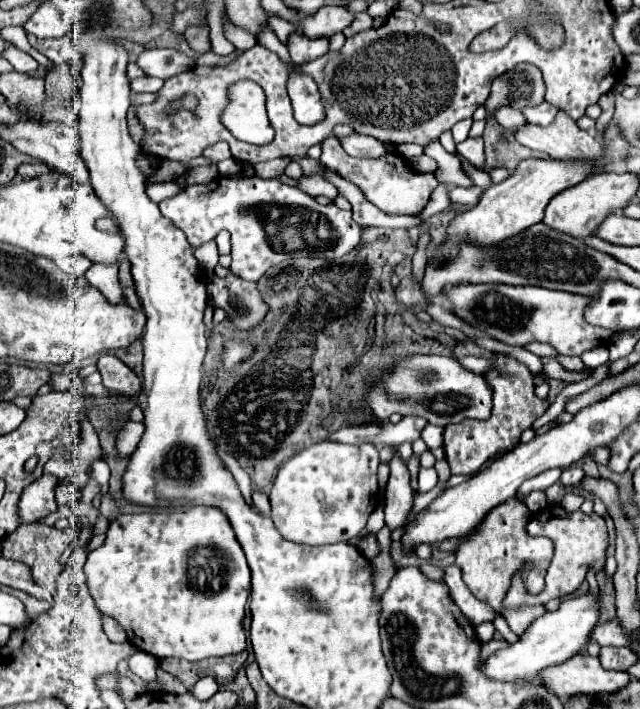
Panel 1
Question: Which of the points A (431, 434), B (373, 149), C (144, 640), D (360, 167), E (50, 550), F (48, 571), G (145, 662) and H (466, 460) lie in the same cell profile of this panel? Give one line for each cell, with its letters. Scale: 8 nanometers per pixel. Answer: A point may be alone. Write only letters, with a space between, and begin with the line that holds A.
A
B
C
D
E F
G
H

